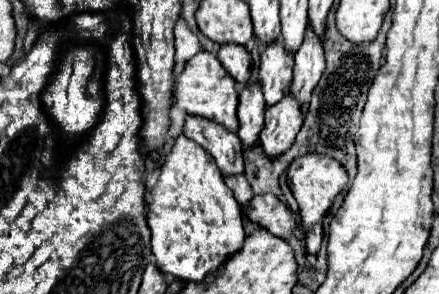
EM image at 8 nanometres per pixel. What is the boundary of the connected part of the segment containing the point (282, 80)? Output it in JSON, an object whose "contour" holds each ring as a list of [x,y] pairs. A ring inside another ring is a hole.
{"contour":[[[276,40],[264,48],[260,58],[258,80],[264,92],[266,106],[280,102],[280,98],[284,96],[284,90],[292,82],[292,64],[294,54],[284,52],[282,40]]]}

